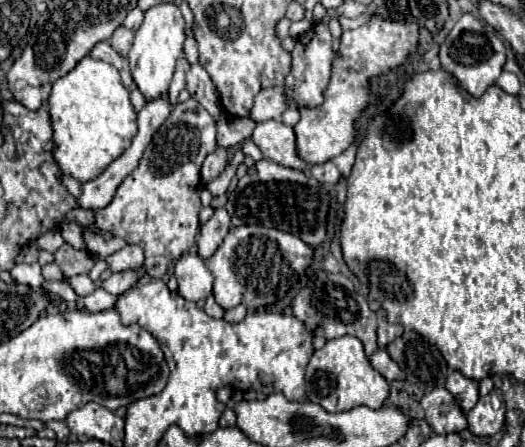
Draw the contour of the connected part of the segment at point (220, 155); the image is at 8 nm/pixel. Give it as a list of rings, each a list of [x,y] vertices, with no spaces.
[[[217,148],[215,152],[211,152],[205,162],[203,162],[203,170],[201,170],[201,176],[203,176],[203,182],[209,182],[213,178],[217,178],[227,166],[227,150],[225,148]]]

